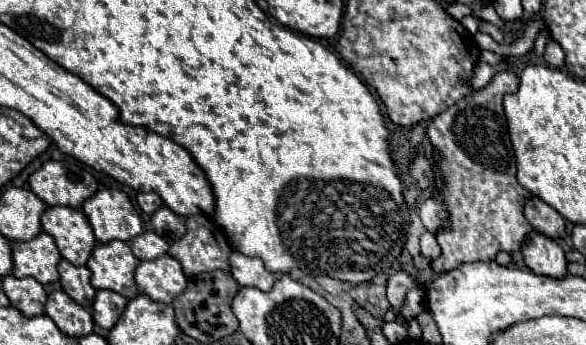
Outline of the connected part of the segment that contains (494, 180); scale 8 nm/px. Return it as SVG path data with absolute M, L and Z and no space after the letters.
M500 71L492 77L492 81L484 89L466 95L464 99L448 107L444 113L436 115L428 125L428 137L444 157L440 165L446 177L446 189L442 199L450 211L450 223L452 223L450 231L442 231L436 235L442 247L442 255L436 261L432 261L434 271L452 271L472 261L494 261L498 251L512 253L520 249L524 237L532 231L530 223L522 213L524 201L530 197L530 193L516 179L516 157L510 143L506 113L502 107L504 95L514 91L518 91L518 77L512 71Z

